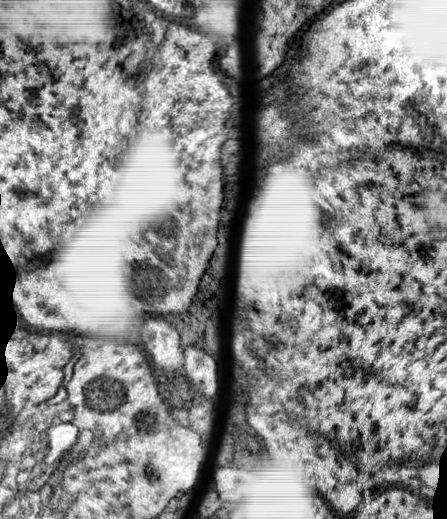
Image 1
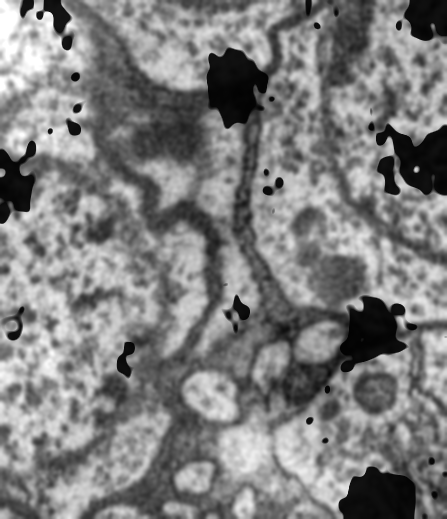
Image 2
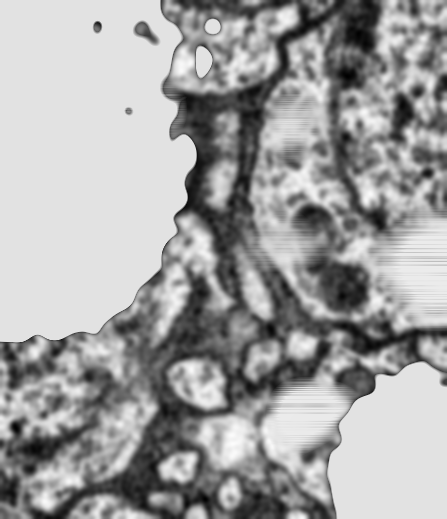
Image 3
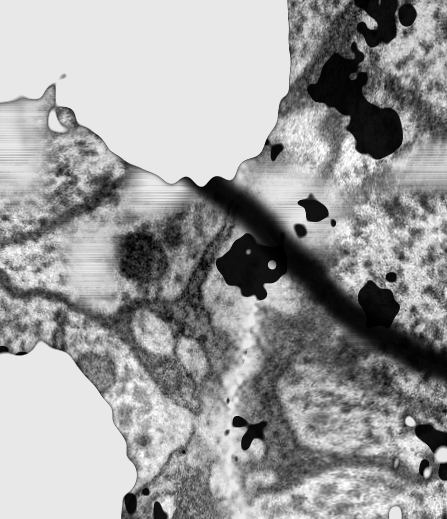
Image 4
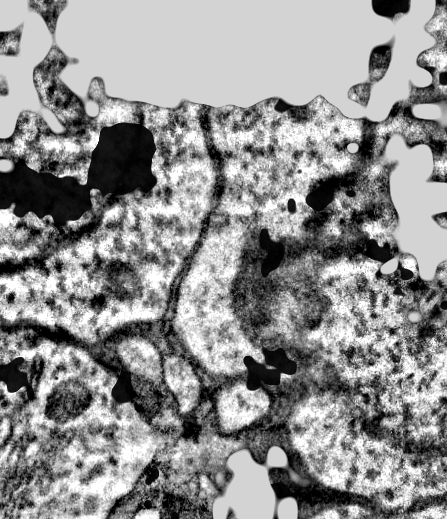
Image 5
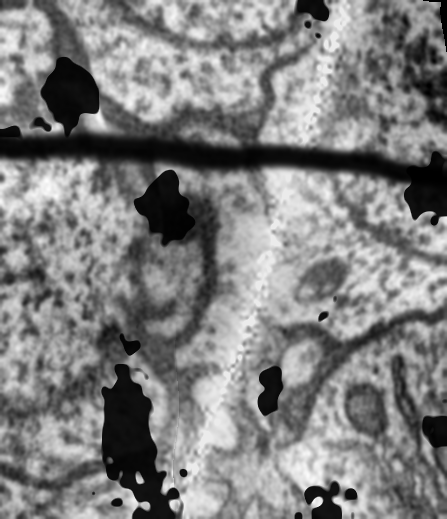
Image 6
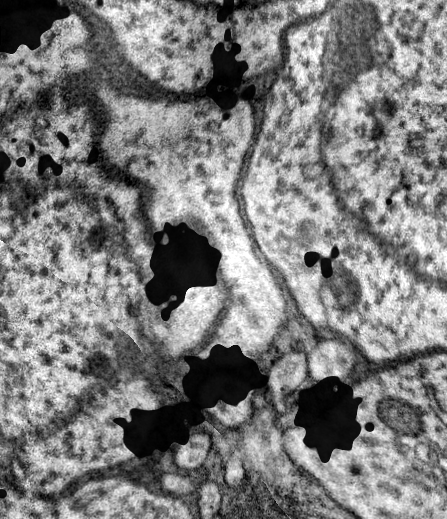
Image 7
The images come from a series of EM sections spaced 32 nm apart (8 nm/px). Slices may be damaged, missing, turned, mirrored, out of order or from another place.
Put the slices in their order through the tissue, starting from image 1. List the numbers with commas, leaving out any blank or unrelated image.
1, 3, 2, 4, 7, 6, 5

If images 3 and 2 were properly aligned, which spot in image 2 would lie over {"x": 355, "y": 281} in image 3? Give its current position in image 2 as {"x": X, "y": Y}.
{"x": 351, "y": 271}

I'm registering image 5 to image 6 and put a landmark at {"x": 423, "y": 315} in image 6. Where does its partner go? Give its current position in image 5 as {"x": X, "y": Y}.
{"x": 17, "y": 323}

